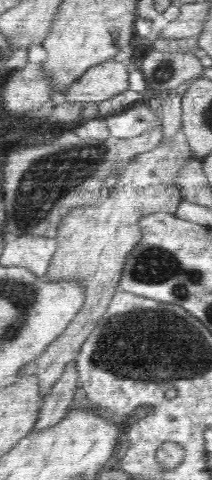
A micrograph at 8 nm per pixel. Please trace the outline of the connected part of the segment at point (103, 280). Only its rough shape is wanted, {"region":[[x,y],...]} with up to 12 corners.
{"region":[[184,132],[138,154],[112,193],[62,218],[47,281],[81,283],[66,329],[18,378],[41,397],[77,358],[142,241],[175,215]]}

